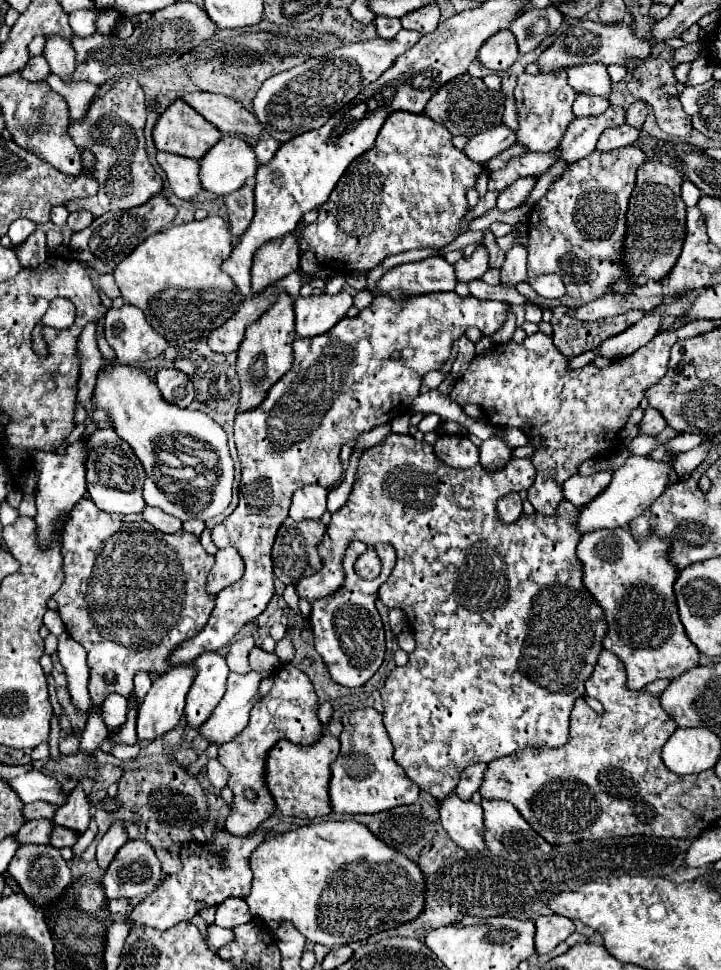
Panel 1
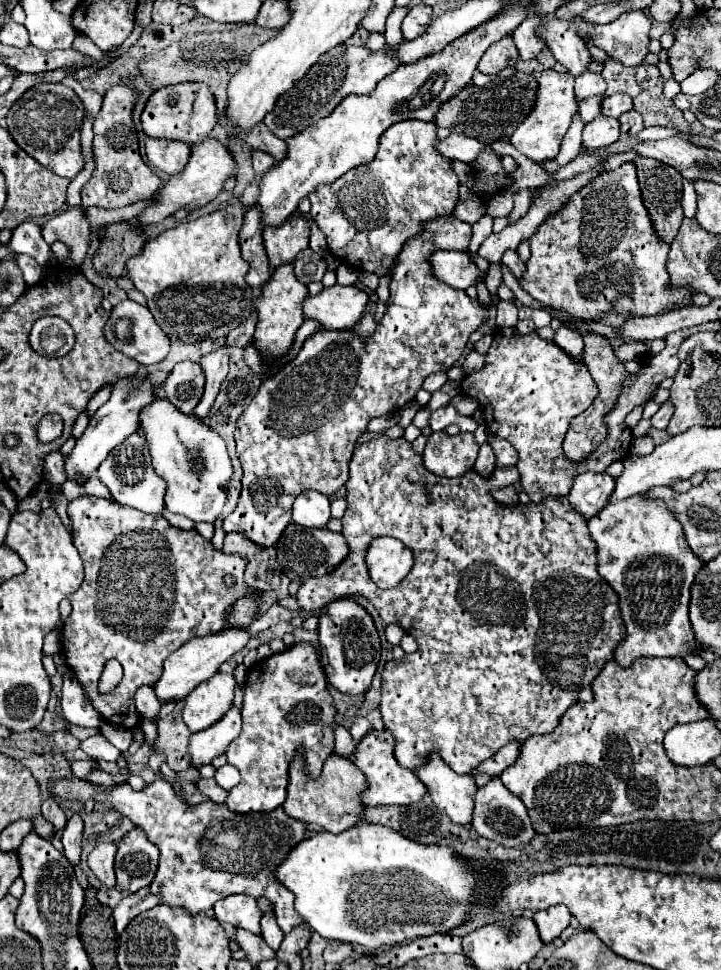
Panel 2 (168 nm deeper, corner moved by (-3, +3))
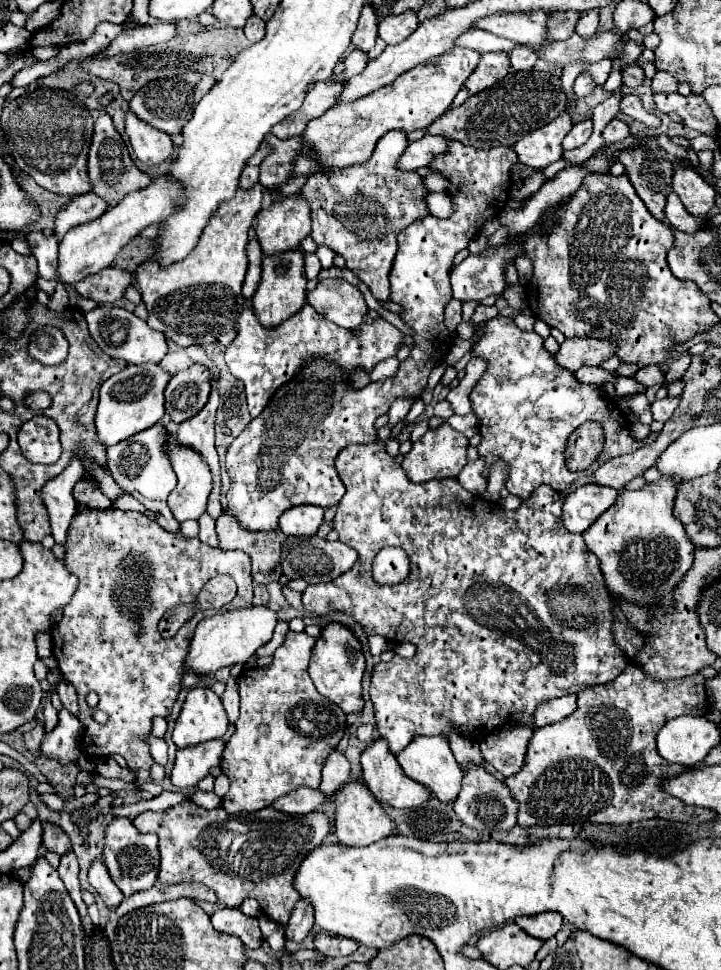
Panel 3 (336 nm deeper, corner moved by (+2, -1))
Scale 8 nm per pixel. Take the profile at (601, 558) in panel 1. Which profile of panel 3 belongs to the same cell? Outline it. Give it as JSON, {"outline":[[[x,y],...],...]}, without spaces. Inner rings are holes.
{"outline":[[[668,476],[636,492],[622,490],[616,502],[582,534],[600,560],[608,592],[624,602],[648,606],[654,612],[674,608],[674,590],[694,562],[694,546],[686,540],[682,522],[672,514],[674,496],[676,482]]]}

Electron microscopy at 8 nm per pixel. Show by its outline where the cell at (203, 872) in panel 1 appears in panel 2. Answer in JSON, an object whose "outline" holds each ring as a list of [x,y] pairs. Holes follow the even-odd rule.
{"outline":[[[157,772],[157,780],[143,790],[135,792],[129,784],[115,784],[109,790],[99,788],[87,780],[71,778],[51,782],[51,788],[57,796],[69,800],[87,802],[93,796],[97,802],[103,802],[123,816],[133,820],[135,826],[143,828],[149,840],[159,848],[159,868],[149,886],[149,892],[159,894],[163,904],[171,908],[185,908],[191,914],[201,910],[211,910],[213,904],[231,894],[245,894],[253,898],[265,896],[275,906],[275,916],[283,932],[299,926],[303,918],[295,912],[295,896],[279,884],[275,878],[275,866],[279,866],[307,836],[303,822],[287,816],[283,808],[271,812],[251,812],[237,814],[227,808],[227,804],[215,804],[211,800],[199,802],[195,806],[185,804],[175,796],[173,788]]]}

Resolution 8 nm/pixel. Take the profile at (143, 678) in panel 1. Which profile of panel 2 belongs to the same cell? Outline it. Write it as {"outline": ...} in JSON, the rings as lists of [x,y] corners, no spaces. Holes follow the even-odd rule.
{"outline":[[[141,686],[135,694],[135,706],[139,708],[139,714],[145,718],[145,720],[155,720],[159,710],[161,710],[161,704],[153,692],[151,686]]]}

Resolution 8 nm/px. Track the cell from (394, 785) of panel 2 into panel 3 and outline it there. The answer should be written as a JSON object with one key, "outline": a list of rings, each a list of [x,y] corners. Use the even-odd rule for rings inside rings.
{"outline":[[[384,738],[374,740],[364,752],[362,752],[362,778],[364,784],[368,786],[368,790],[372,792],[372,796],[376,798],[376,802],[392,806],[392,808],[414,808],[420,806],[422,802],[426,802],[430,798],[430,792],[426,788],[422,788],[422,784],[414,784],[414,780],[410,780],[404,772],[402,766],[398,764],[398,760],[390,754],[388,750],[388,742]]]}

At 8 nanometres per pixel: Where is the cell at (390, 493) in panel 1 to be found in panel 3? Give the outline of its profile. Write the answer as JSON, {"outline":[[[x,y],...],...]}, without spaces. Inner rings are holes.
{"outline":[[[376,440],[370,444],[346,446],[336,458],[336,470],[346,486],[346,494],[338,504],[338,512],[334,516],[334,528],[340,534],[340,542],[350,544],[358,552],[358,560],[354,564],[354,568],[350,568],[350,572],[344,572],[342,576],[338,576],[338,580],[332,580],[328,584],[308,586],[302,594],[302,604],[304,604],[304,610],[314,614],[314,616],[324,616],[324,614],[328,614],[328,610],[342,610],[346,614],[352,614],[364,626],[366,634],[379,632],[378,635],[384,636],[388,641],[396,640],[397,642],[416,644],[416,654],[410,660],[396,656],[388,664],[376,664],[374,672],[372,672],[370,698],[374,704],[376,726],[378,726],[382,738],[388,740],[390,752],[394,756],[398,756],[416,736],[444,736],[444,738],[448,738],[450,732],[456,732],[462,738],[480,742],[486,734],[490,734],[492,730],[496,730],[498,726],[502,726],[508,720],[516,722],[520,726],[526,726],[526,728],[534,728],[534,712],[540,704],[544,704],[552,698],[558,698],[566,692],[580,692],[580,690],[590,688],[594,684],[610,682],[628,666],[624,652],[620,650],[620,646],[614,640],[614,630],[612,630],[614,628],[614,614],[612,614],[610,594],[606,590],[606,582],[604,582],[598,558],[588,550],[582,534],[566,532],[566,528],[562,524],[562,504],[564,504],[562,494],[554,492],[550,486],[539,486],[527,500],[522,501],[518,512],[504,512],[500,504],[486,502],[482,498],[470,494],[468,490],[464,490],[456,478],[454,480],[430,480],[426,484],[412,484],[406,478],[402,466],[396,462],[396,458],[386,452],[386,446],[382,440]],[[384,546],[400,546],[410,556],[410,574],[404,582],[400,582],[396,586],[378,586],[370,574],[370,554],[378,552]],[[534,648],[546,648],[546,662],[544,662],[542,654],[536,652]]]}

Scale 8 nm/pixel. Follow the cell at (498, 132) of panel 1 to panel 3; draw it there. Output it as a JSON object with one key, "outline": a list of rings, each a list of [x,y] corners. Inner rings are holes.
{"outline":[[[424,136],[422,140],[416,140],[406,148],[406,152],[402,154],[402,158],[398,162],[398,168],[418,170],[418,168],[430,164],[438,154],[444,154],[444,152],[448,152],[446,138],[442,138],[442,136]]]}

